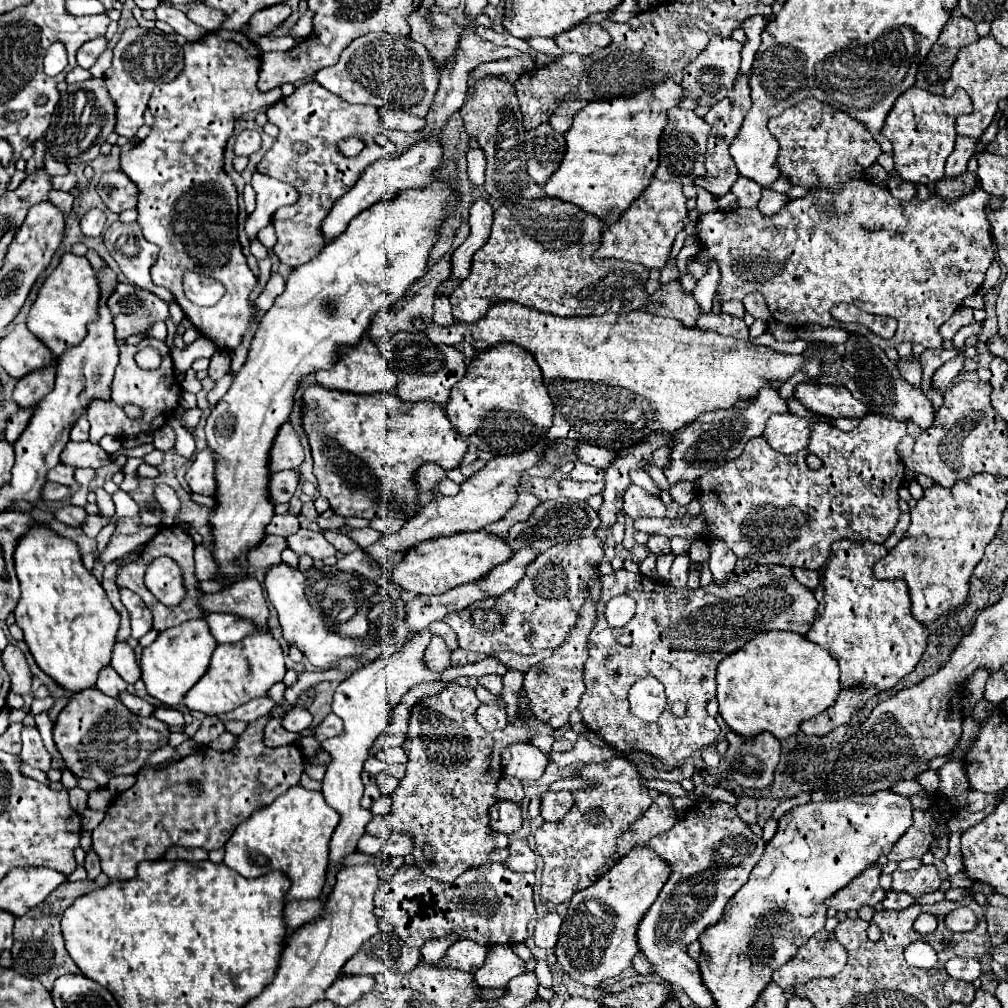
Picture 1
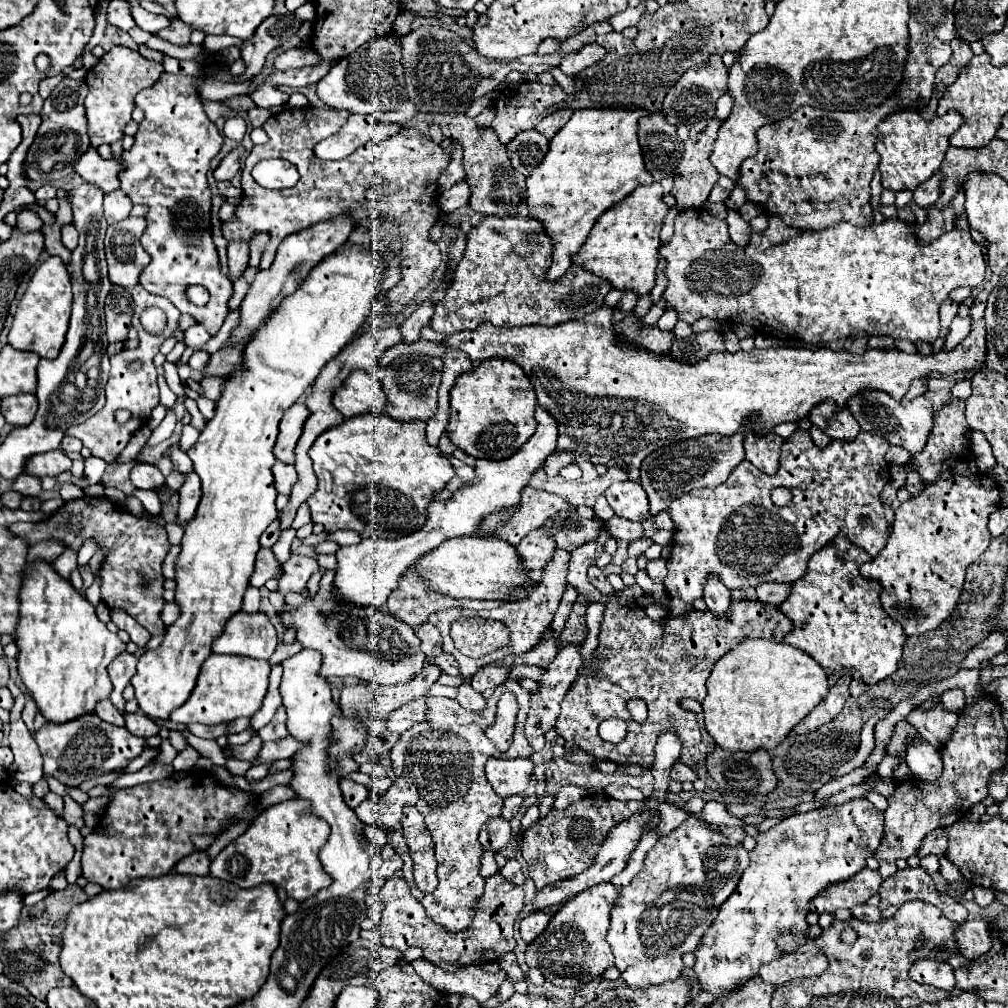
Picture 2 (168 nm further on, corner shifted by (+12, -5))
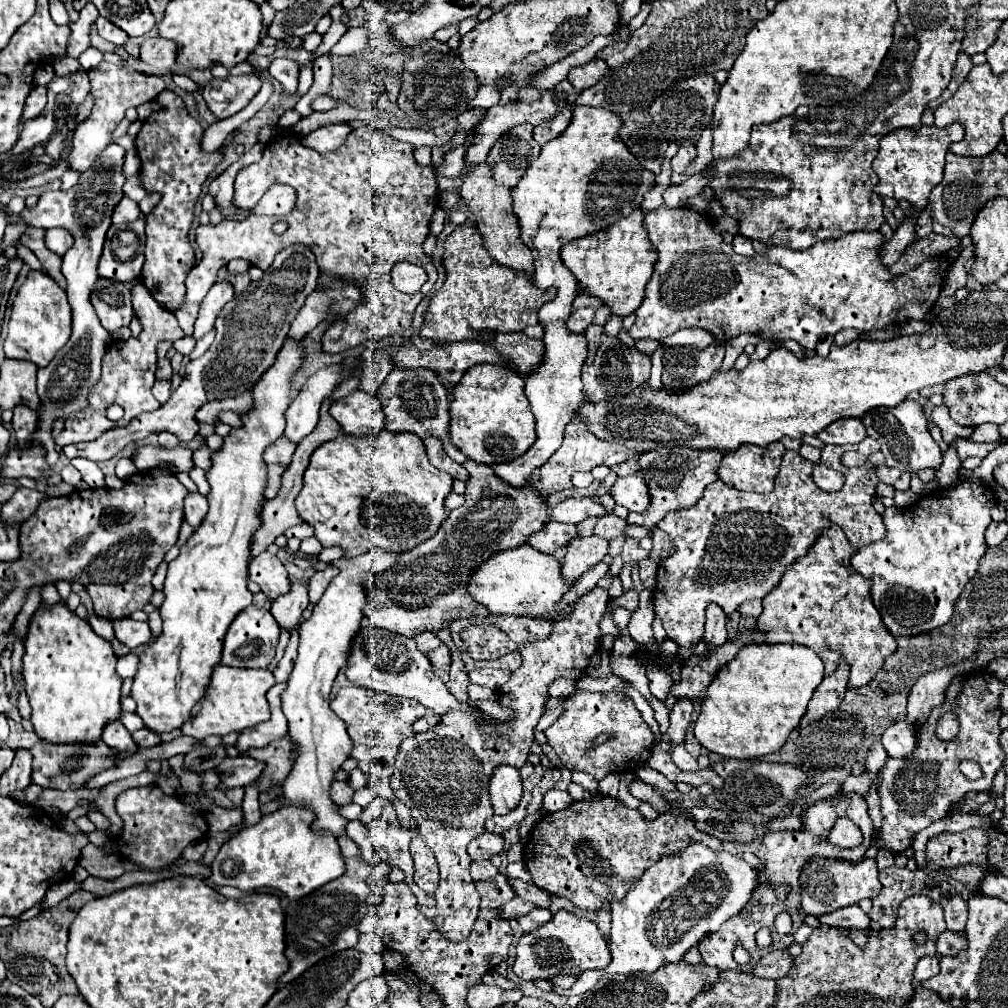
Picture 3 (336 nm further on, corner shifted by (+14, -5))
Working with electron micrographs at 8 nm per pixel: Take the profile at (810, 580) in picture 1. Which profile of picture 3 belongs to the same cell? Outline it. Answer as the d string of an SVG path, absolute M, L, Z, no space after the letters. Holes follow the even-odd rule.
M759 599L747 601L747 603L739 605L737 611L741 613L741 617L759 617L761 615L761 601Z

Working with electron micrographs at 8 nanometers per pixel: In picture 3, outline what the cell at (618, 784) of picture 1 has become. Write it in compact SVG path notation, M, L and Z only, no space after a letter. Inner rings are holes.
M595 795L589 801L571 803L569 807L539 819L525 845L525 867L537 887L549 891L551 895L569 899L575 907L583 911L599 911L605 903L609 905L611 901L619 901L621 897L625 897L625 893L633 887L633 881L641 877L641 873L657 863L663 855L683 853L689 847L689 841L699 841L717 853L723 851L723 843L719 839L697 831L695 825L685 817L665 813L659 815L655 821L647 821L641 817L639 811L625 807L619 799Z

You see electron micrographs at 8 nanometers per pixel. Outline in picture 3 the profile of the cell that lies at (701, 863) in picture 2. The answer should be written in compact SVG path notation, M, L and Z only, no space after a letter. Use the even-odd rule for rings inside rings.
M691 843L681 855L663 857L633 883L633 889L623 901L611 903L611 963L603 971L611 975L627 975L635 971L653 973L665 963L681 961L689 947L697 945L705 935L715 933L729 917L741 913L741 909L751 901L753 889L757 889L757 879L757 871L751 869L743 859L727 851L715 853L699 843Z

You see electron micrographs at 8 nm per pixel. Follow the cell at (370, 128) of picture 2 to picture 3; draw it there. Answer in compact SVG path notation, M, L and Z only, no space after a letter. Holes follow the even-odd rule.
M327 125L327 127L315 129L307 137L301 137L299 141L301 141L301 145L305 145L313 151L325 153L325 151L337 151L345 143L349 133L351 133L349 125Z

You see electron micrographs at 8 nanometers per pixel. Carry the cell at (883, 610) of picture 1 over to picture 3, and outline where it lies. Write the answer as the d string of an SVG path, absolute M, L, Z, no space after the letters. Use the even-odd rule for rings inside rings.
M831 525L825 533L819 533L817 541L809 547L809 553L799 557L783 573L775 589L763 597L763 613L757 617L755 627L765 633L765 641L805 645L825 663L827 675L815 689L799 727L807 727L837 709L845 697L848 678L849 687L867 685L883 667L885 657L897 649L895 637L885 629L881 615L871 601L869 581L849 563L855 551L857 549L847 541L845 533L837 525Z

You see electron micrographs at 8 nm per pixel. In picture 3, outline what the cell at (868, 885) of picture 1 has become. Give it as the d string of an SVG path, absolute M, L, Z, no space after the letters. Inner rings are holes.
M813 859L805 863L799 875L799 893L801 907L807 915L823 915L841 907L849 907L859 903L861 899L873 899L881 891L881 883L877 879L877 863L875 859L861 859L857 865L849 865L849 861L833 861L833 859Z

